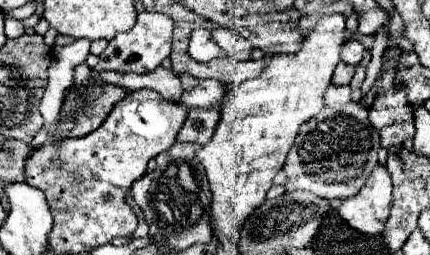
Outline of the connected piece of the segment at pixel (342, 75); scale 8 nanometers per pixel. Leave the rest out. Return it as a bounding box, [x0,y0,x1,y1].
[332,62,356,86]

